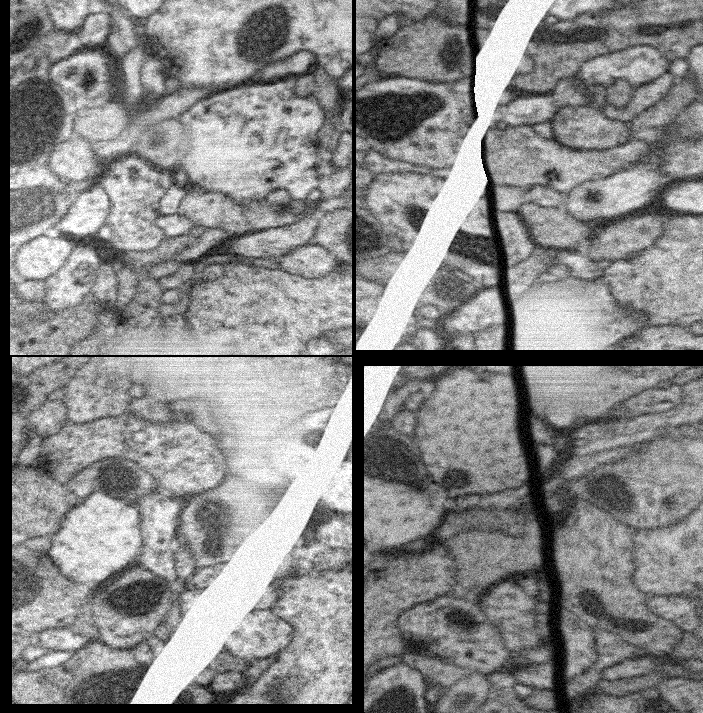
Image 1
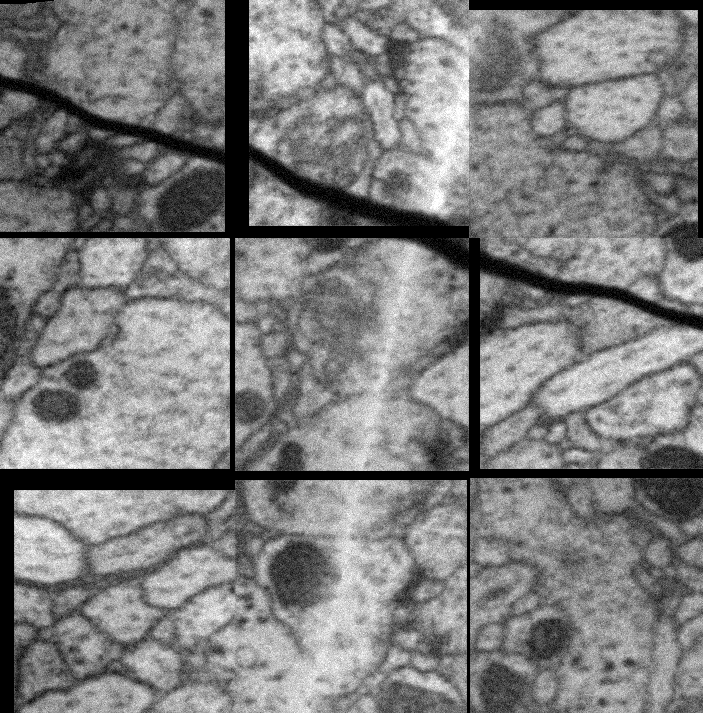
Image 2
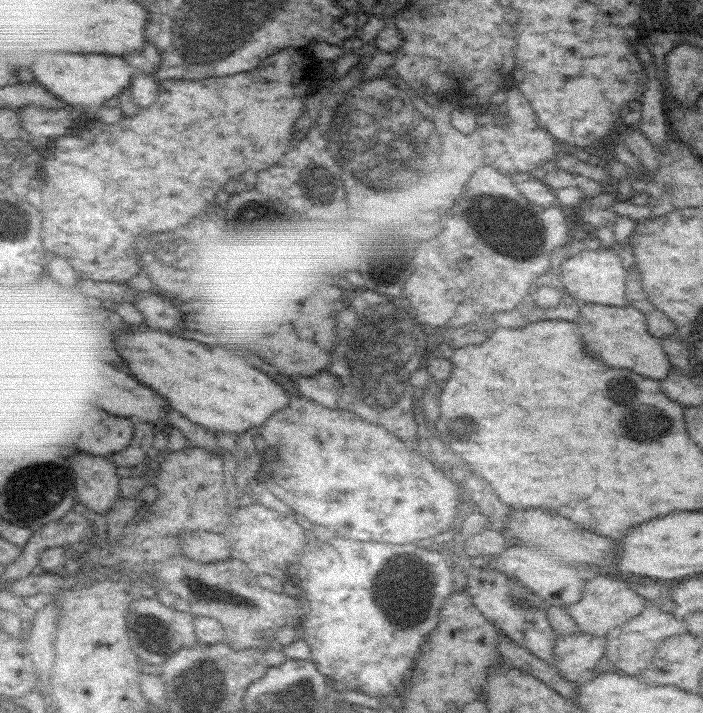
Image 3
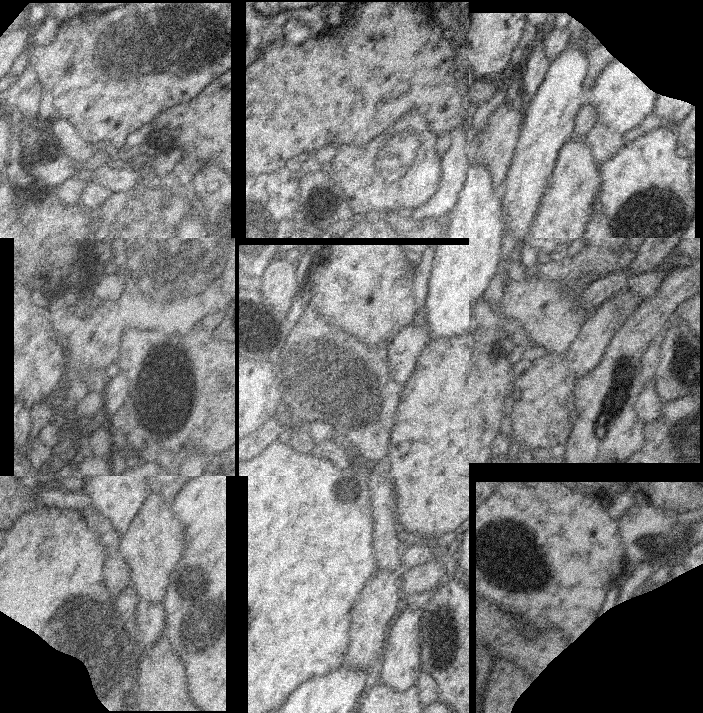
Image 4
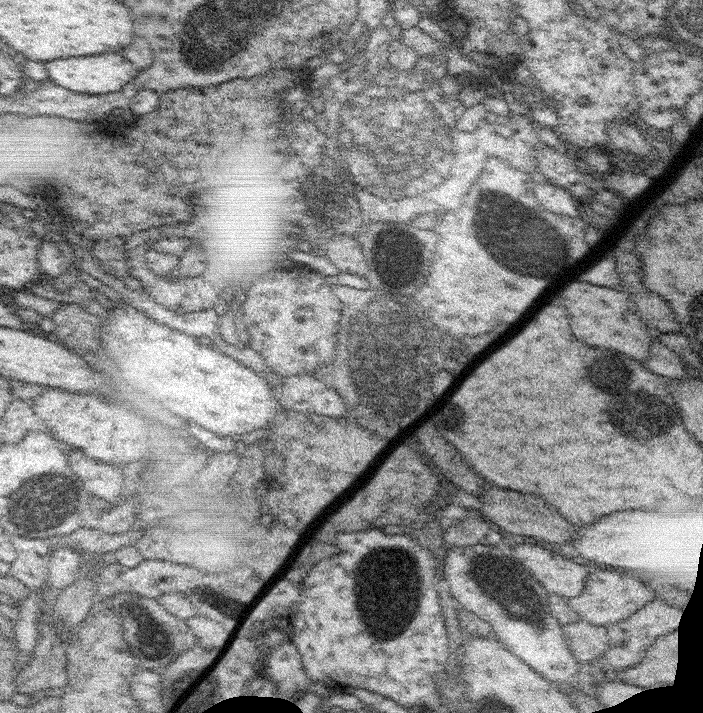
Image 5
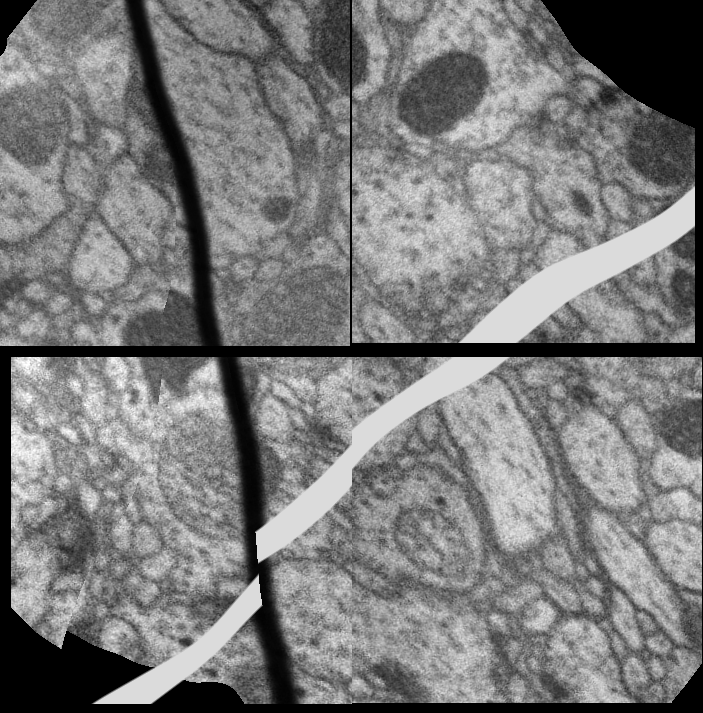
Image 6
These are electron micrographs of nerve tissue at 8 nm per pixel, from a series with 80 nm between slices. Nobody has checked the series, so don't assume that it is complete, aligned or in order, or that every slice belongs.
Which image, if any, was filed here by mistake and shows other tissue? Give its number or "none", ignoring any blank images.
1

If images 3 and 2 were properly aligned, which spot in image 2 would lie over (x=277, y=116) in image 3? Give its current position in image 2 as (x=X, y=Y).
(x=439, y=117)

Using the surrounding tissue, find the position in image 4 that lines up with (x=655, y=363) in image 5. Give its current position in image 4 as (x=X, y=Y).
(x=152, y=610)

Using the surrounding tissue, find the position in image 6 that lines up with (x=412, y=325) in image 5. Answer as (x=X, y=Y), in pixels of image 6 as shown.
(x=255, y=329)

